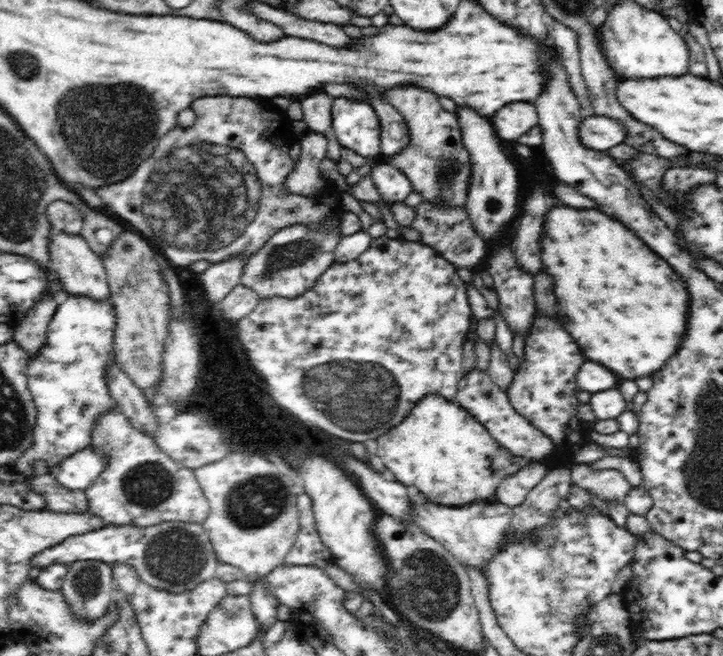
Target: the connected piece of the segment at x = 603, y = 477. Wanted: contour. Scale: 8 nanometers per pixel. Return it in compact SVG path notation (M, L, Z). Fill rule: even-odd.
M572 466L571 477L574 485L581 486L586 491L592 492L599 499L618 501L624 504L632 485L616 469L597 470L591 467Z

